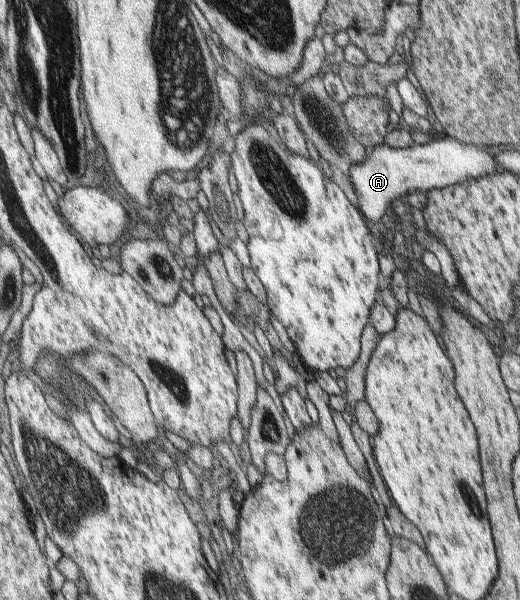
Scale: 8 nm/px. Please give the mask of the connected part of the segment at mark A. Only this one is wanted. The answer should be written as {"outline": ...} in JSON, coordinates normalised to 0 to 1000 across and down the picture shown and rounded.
{"outline":[[[856,222],[850,232],[835,227],[821,240],[808,243],[794,238],[785,248],[752,247],[742,240],[721,243],[704,253],[698,268],[669,282],[669,295],[690,352],[708,370],[717,372],[715,378],[725,378],[756,335],[775,333],[790,318],[823,320],[873,310],[902,297],[954,288],[956,282],[950,262],[925,252],[925,245],[883,235]]]}

